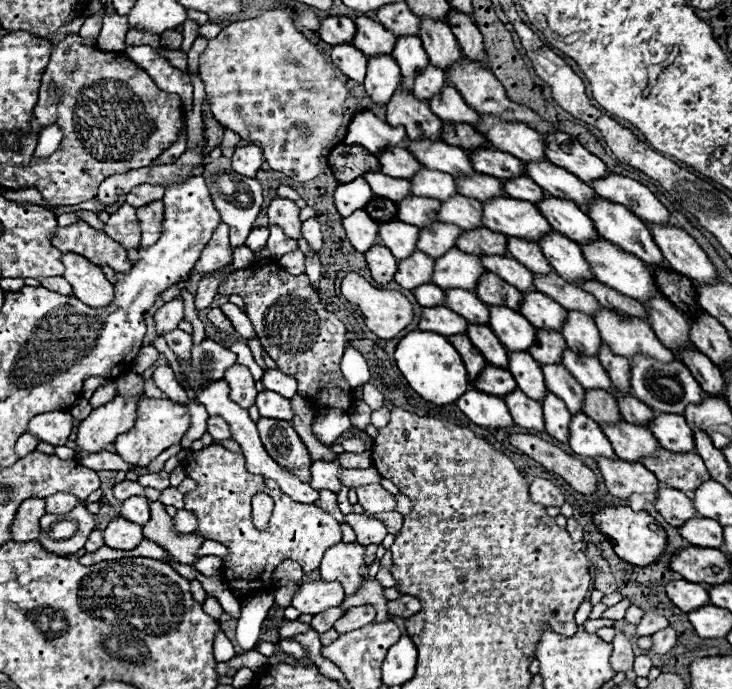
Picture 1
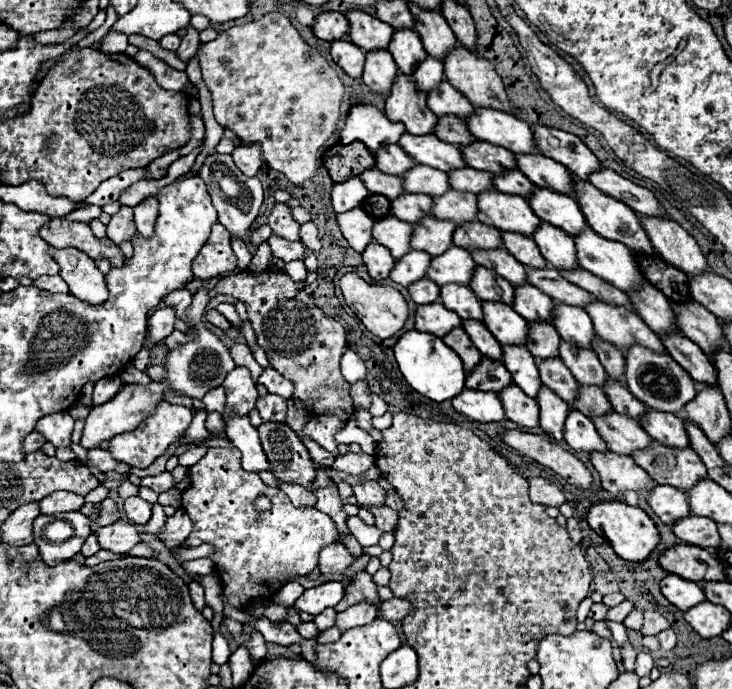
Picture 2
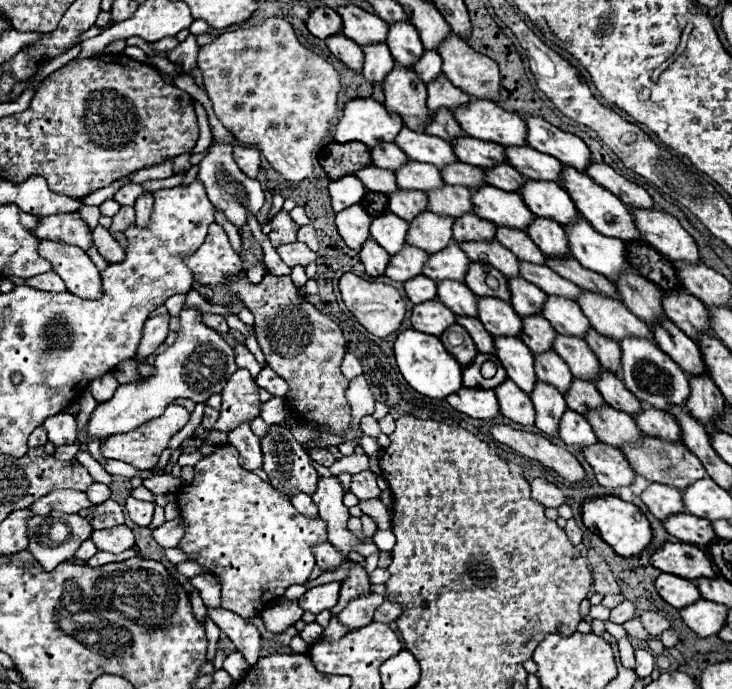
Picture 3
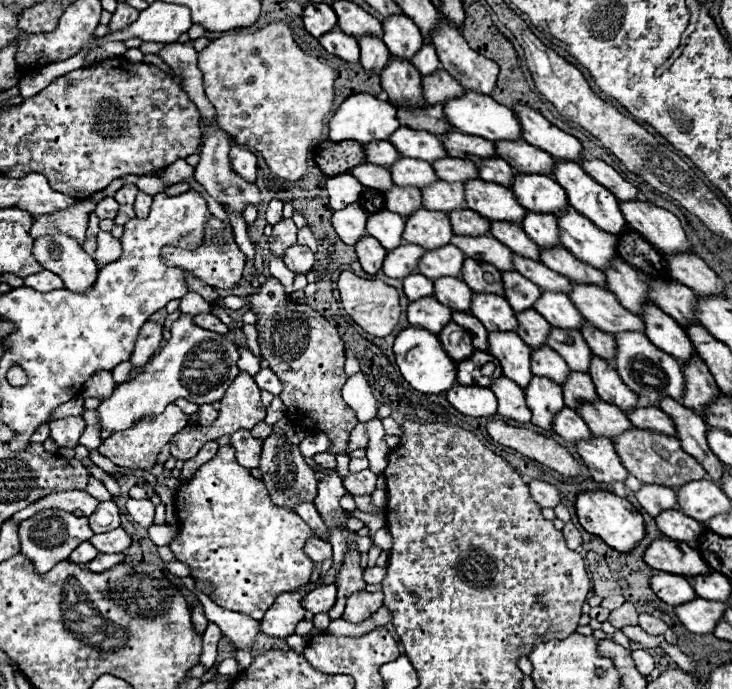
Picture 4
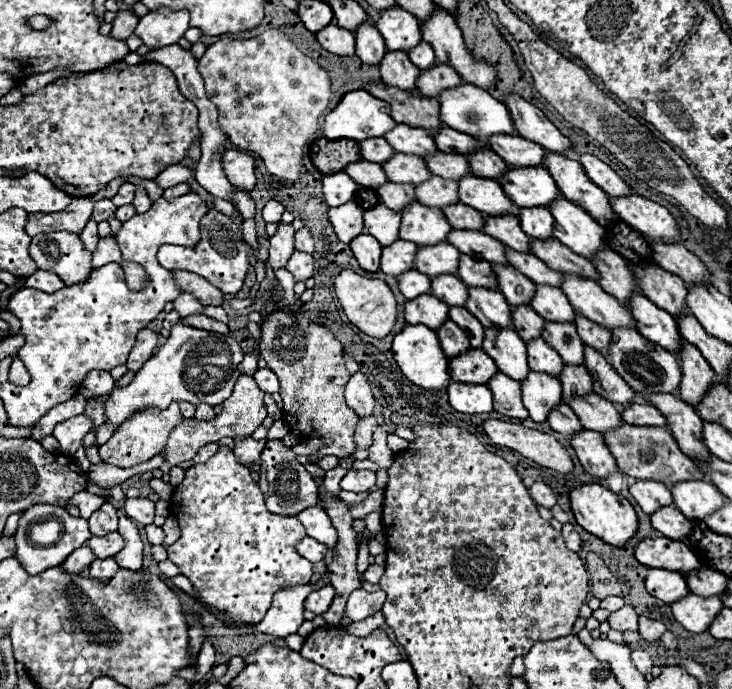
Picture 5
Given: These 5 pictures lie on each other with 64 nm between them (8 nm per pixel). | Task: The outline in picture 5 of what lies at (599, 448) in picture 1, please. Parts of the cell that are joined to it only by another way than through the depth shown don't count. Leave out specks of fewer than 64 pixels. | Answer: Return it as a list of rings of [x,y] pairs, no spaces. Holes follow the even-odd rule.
[[[566,404],[554,406],[554,410],[548,414],[548,424],[550,424],[556,432],[560,432],[560,434],[564,434],[564,436],[568,436],[568,438],[570,438],[576,430],[582,430],[580,420],[578,420],[576,414],[572,412],[572,408],[566,406]]]

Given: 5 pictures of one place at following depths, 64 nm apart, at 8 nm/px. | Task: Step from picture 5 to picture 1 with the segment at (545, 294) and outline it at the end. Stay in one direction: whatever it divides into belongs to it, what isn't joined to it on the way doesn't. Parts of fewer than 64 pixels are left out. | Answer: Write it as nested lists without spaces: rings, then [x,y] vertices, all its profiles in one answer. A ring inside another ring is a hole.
[[[566,310],[566,316],[568,316],[568,322],[564,322],[560,330],[560,334],[566,340],[566,346],[574,352],[596,356],[602,342],[594,320],[588,314],[580,314],[578,310]]]

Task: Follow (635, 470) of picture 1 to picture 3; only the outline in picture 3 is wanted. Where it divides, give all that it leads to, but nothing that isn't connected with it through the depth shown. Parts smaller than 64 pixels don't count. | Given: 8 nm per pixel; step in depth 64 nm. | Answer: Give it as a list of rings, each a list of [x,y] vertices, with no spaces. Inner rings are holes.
[[[596,442],[592,446],[584,446],[582,454],[592,466],[600,486],[606,486],[606,488],[630,486],[632,480],[636,478],[636,472],[628,466],[624,454],[620,454],[620,450],[612,448],[610,444]]]

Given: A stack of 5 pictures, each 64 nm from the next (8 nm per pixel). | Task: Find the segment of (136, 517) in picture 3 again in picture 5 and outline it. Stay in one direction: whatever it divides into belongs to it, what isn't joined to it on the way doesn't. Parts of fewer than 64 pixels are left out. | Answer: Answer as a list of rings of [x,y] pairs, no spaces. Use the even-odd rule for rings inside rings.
[[[126,498],[124,510],[126,516],[140,526],[148,526],[154,522],[154,502],[150,502],[148,498]]]

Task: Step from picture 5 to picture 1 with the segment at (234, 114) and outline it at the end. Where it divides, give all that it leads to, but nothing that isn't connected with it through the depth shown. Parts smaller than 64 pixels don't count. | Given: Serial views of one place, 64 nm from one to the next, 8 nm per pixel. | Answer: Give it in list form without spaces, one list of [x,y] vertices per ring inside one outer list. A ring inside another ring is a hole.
[[[268,10],[262,16],[226,26],[216,38],[208,40],[208,48],[200,56],[200,78],[206,84],[214,118],[224,128],[234,130],[242,140],[258,144],[272,170],[284,172],[294,182],[308,182],[320,174],[320,158],[332,146],[342,126],[342,104],[348,90],[336,78],[324,56],[296,30],[288,12]]]

